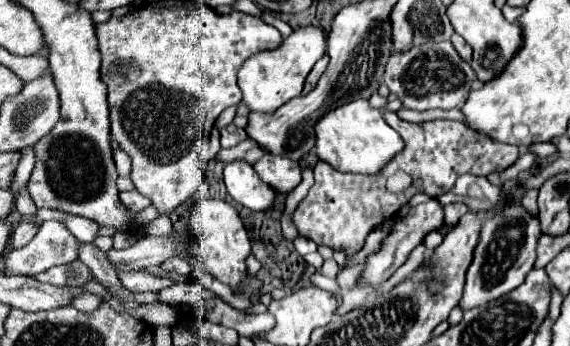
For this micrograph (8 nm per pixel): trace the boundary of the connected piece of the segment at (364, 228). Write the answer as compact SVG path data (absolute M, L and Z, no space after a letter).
M383 111L383 119L403 137L403 151L371 177L341 173L319 159L313 169L315 183L293 213L293 223L301 237L353 257L363 249L367 235L383 221L389 221L415 193L427 193L429 197L445 195L455 187L457 177L465 173L485 177L493 171L505 171L521 155L519 147L491 141L491 137L467 127L461 121L435 119L425 123L409 123L401 121L393 111Z

